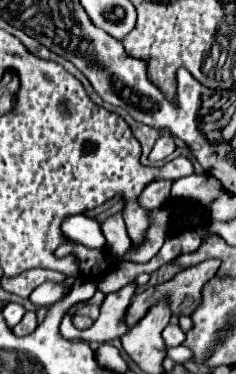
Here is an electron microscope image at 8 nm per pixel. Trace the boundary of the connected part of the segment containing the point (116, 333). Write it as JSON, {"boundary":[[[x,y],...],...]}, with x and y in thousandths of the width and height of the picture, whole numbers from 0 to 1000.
{"boundary":[[[564,759],[445,786],[419,848],[377,882],[343,882],[326,904],[352,904],[369,914],[462,914],[479,904],[513,904],[547,882],[547,872],[530,866],[530,834],[564,802],[564,786]]]}

